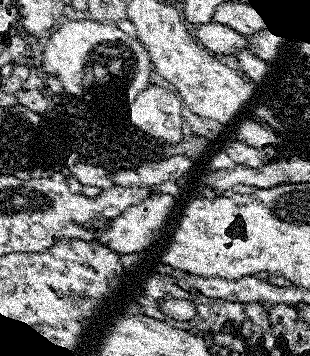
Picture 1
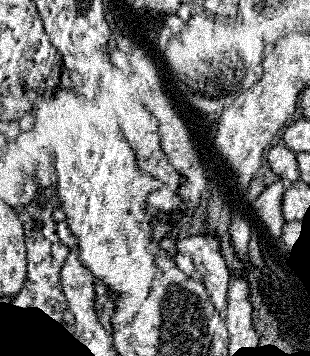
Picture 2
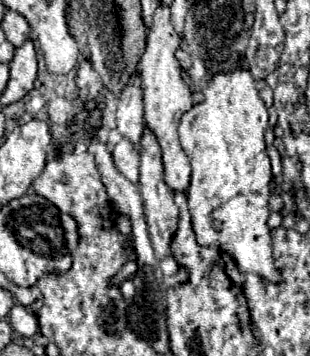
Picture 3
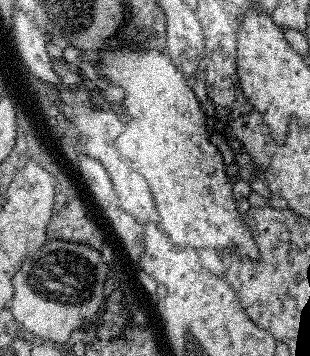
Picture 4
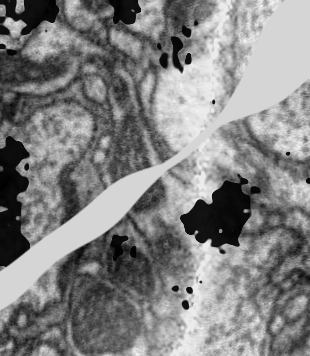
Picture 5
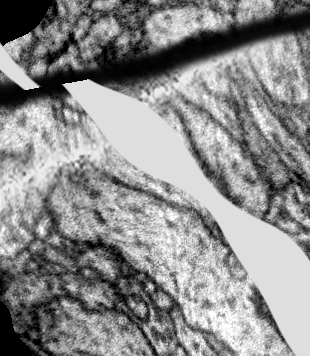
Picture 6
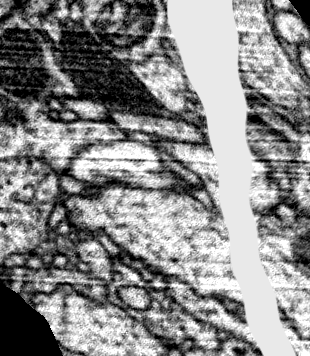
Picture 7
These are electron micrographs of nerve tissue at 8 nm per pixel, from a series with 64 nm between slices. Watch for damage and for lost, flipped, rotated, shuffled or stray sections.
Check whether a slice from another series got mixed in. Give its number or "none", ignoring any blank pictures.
5

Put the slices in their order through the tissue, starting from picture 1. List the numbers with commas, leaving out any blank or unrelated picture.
1, 7, 6, 2, 4, 3

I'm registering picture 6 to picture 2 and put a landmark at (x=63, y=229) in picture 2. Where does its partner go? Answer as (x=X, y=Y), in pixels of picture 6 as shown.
(x=159, y=298)

